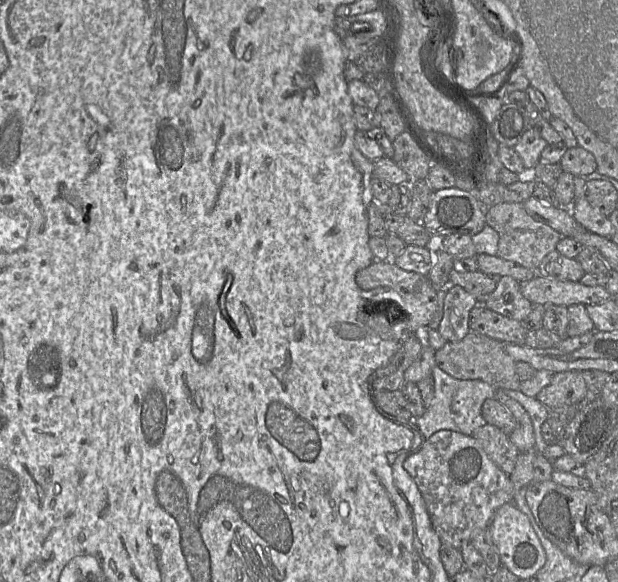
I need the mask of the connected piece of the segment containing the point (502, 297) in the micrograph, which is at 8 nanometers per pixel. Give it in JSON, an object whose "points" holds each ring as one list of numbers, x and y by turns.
{"points":[[509,276,499,278,495,290,484,305,490,310,517,321,524,321,533,304,520,291,520,282]]}

